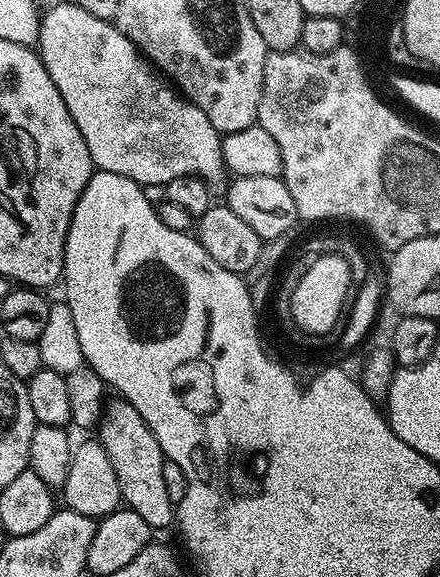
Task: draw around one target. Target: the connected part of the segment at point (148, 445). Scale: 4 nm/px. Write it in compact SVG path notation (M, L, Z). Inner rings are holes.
M111 397L104 402L102 414L99 416L97 424L97 441L109 453L109 462L113 465L113 473L117 473L117 485L121 489L121 500L125 504L126 510L137 513L137 517L142 517L145 525L151 527L152 532L159 533L162 527L171 527L175 521L176 504L169 501L169 493L165 489L165 480L163 475L163 465L165 456L161 445L157 445L157 437L145 425L141 413L129 405L129 401L118 397Z

